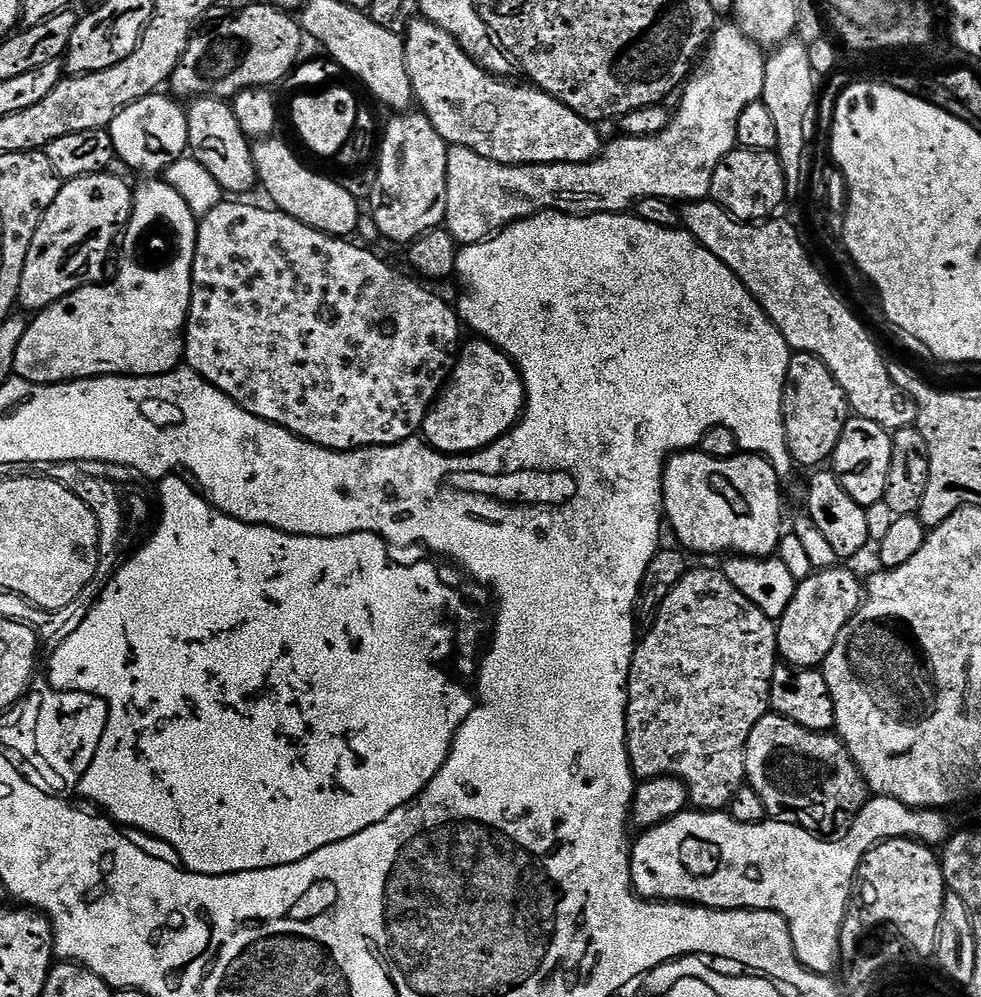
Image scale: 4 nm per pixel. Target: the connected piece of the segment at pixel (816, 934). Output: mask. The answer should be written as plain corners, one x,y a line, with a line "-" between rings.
873,795
862,806
860,813
852,820
847,832
839,838
821,838
815,836
813,832
808,832
796,824
783,824
780,820
771,818
762,824
743,824
735,820
733,816
728,815
727,811
705,812
703,810
685,810
680,812
674,818
662,822
658,826
641,831
640,837
635,837
632,844
632,887
636,889
637,896
643,896
645,900
653,902
683,902
686,904
695,904
702,908
718,908
721,910
751,910
754,912
776,912
788,924
790,938
794,942
796,957
805,964
805,966
815,972
817,976
831,977
832,971
836,968
836,963
841,963
840,954
840,935
842,934
843,920
848,912
850,901
854,896
854,885
856,883
856,874
860,870
860,861
876,845
884,840
899,840
907,838
918,840
921,844
929,846
940,846
947,841
950,835
948,829
948,820
943,811
935,808
907,808
902,802
898,802
889,796

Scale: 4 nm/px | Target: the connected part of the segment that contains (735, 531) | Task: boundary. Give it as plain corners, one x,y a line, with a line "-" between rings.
699,450
675,453
664,466
663,515
667,527
672,527
689,553
773,555
780,544
782,528
780,480
772,464
771,459
759,454
737,454
723,460
710,458

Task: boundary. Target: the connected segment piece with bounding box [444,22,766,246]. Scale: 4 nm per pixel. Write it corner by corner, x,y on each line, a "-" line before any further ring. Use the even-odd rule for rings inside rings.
735,22
723,24
724,23
721,23
719,27
713,31
710,37
710,43
706,48
706,55
703,57
703,60
705,59
704,65
702,65
702,60
699,67
695,69
691,79
683,85
682,91
679,93
679,96
681,95
680,105
677,106
676,112
674,108
674,115
669,119
668,127
660,131
657,136
617,135
617,140
612,140
609,144
607,141
607,143
603,145
602,155
599,158
590,160
585,164
503,164
502,162
494,162
490,158
482,158
482,154
474,154
474,150
470,150
469,148
449,147
448,157
446,158
446,214
444,215
444,224
448,229
448,233
456,239
457,245
477,244
478,242
487,240
489,236
496,235
501,228
508,227
512,221
522,220
525,216
532,216
536,212
545,210
563,212
570,216
593,216
599,212
619,212
624,214
627,213
637,201
650,198
651,196
656,196
659,199
671,202
709,199
712,190
714,170
718,166
718,162
722,162
722,158
726,158
726,154
730,154
733,148
737,147
736,131
738,130
738,118
742,115
742,110
746,110
746,106
750,106
764,95
765,49
761,47
761,45
755,44
755,42
740,29
739,24

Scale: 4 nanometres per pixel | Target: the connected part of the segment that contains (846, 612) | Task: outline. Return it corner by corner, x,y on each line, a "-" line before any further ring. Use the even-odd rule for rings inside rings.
848,566
822,568
799,581
794,598
790,598
790,606
786,606
786,614
780,616
776,625
779,659
794,668
823,665
830,650
834,650
838,634
842,634
842,626
846,626
846,622
850,622
850,618
859,610
865,591
862,580

